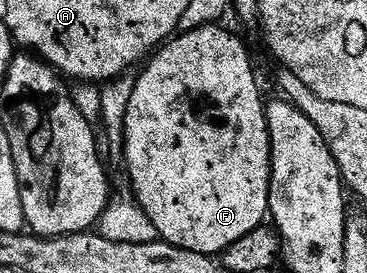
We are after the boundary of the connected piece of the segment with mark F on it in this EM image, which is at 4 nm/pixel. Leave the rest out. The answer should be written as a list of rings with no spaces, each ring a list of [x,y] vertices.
[[[220,24],[201,25],[197,29],[186,29],[180,35],[164,42],[148,58],[145,70],[133,83],[131,107],[127,107],[127,123],[125,124],[125,160],[129,165],[129,177],[133,180],[131,192],[137,203],[143,207],[147,219],[155,223],[160,240],[171,243],[175,247],[183,247],[187,251],[220,255],[225,249],[247,231],[255,231],[266,220],[269,211],[269,176],[273,170],[273,160],[269,157],[269,128],[265,118],[266,102],[261,101],[261,89],[257,86],[257,77],[253,74],[253,61],[249,58],[249,49],[233,33],[220,29]]]

